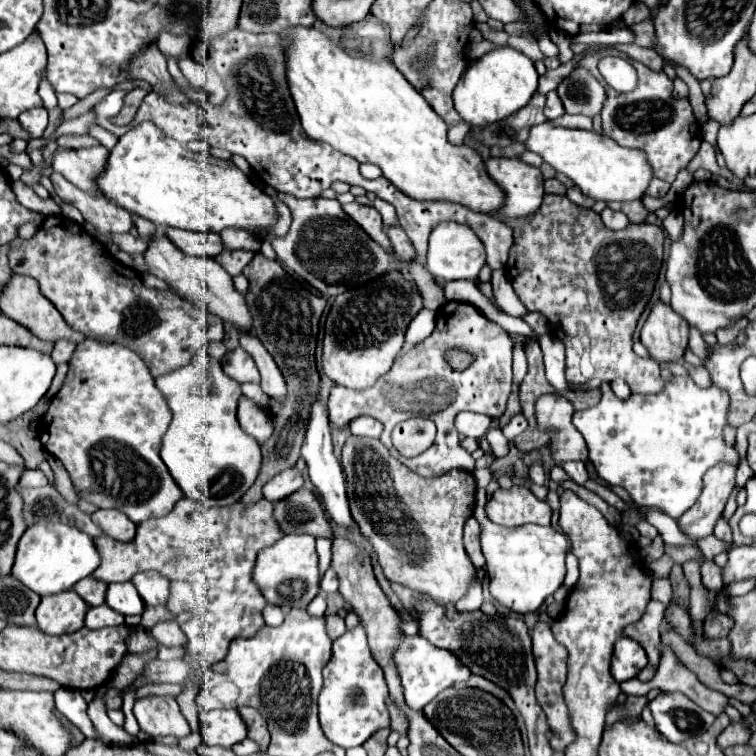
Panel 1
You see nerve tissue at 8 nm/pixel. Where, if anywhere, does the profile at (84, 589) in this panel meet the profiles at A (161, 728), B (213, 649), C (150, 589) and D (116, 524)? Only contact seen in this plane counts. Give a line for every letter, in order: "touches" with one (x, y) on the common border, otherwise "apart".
A: apart
B: touches (100, 579)
C: apart
D: apart

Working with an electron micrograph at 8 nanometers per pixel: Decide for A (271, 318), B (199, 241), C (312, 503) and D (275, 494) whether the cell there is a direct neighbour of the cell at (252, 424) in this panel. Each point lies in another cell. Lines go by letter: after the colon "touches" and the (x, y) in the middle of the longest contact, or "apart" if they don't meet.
A: touches (273, 425)
B: apart
C: apart
D: apart

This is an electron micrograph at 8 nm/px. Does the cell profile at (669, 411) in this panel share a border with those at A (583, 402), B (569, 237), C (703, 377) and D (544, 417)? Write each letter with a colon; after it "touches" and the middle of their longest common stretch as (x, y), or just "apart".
A: touches (594, 405)
B: touches (649, 394)
C: touches (697, 384)
D: touches (581, 434)

